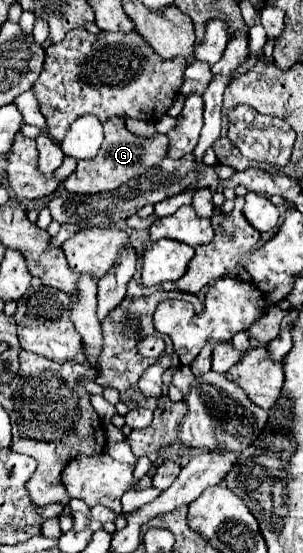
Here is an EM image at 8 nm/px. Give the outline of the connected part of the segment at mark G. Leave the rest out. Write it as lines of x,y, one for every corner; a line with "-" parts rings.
118,118
104,122
104,144
96,158
92,160
78,160
76,170
66,178
64,188
72,194
98,194
98,192
112,192
120,188
134,176
142,176
142,172
158,166
166,158
168,136
156,132
152,138
140,138
132,134
126,124

